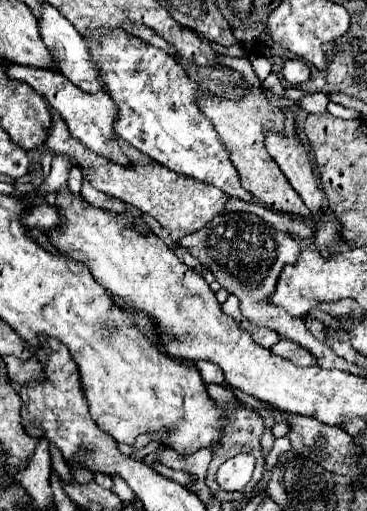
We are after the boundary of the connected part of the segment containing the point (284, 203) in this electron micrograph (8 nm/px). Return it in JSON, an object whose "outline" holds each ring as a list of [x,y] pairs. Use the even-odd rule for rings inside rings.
{"outline":[[[201,84],[199,88],[205,94],[209,94],[209,98],[213,98],[213,100],[201,100],[201,110],[213,122],[217,134],[221,136],[221,142],[225,142],[225,146],[229,146],[231,160],[241,176],[241,186],[253,194],[255,202],[263,204],[265,208],[269,208],[273,212],[311,218],[313,216],[311,210],[307,210],[307,206],[303,204],[299,194],[293,190],[293,186],[289,186],[289,180],[285,178],[285,174],[281,174],[281,168],[277,166],[277,162],[273,162],[273,158],[265,150],[265,132],[281,134],[281,126],[285,124],[285,116],[281,114],[279,108],[275,108],[269,102],[265,90],[249,86],[243,100],[231,102],[223,96],[215,96],[213,92],[209,92],[205,84]]]}

